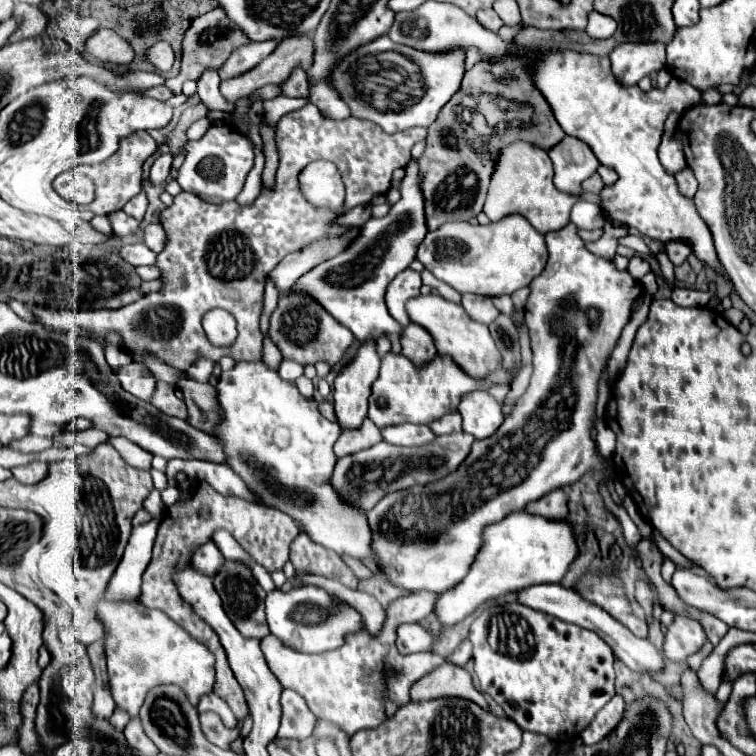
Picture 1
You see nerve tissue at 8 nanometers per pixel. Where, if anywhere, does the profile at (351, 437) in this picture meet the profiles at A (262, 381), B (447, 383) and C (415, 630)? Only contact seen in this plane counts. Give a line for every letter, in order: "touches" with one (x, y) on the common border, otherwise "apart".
A: touches (334, 445)
B: touches (373, 422)
C: apart

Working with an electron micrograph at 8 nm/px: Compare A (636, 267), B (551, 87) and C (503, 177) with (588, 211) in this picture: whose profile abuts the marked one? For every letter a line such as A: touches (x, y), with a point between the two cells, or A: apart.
A: apart
B: touches (602, 212)
C: touches (570, 210)

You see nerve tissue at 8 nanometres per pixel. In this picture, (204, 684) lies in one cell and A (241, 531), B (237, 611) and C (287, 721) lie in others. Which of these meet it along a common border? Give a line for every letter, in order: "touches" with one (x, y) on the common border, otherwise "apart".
A: touches (188, 634)
B: apart
C: apart

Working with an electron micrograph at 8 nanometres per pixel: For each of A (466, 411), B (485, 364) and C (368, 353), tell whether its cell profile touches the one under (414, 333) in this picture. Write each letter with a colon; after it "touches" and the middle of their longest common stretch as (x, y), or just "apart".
A: apart
B: touches (428, 334)
C: apart

